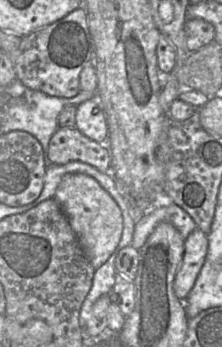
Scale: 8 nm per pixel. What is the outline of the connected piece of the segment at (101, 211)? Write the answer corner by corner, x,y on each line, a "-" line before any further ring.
80,173
64,176
53,199
65,214
89,263
94,269
100,268
117,251
123,232
122,211
116,201
94,178

